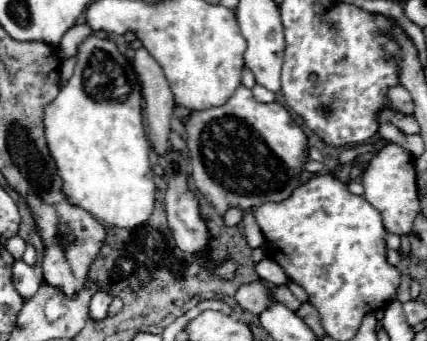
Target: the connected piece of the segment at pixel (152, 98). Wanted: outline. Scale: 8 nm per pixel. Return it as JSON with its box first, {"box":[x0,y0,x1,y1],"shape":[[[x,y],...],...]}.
{"box":[133,47,175,155],"shape":[[[141,47],[135,51],[133,67],[143,87],[149,139],[153,143],[153,149],[159,155],[163,155],[169,149],[169,129],[171,129],[171,115],[175,109],[175,97],[163,75],[163,69],[147,53],[147,49]]]}

